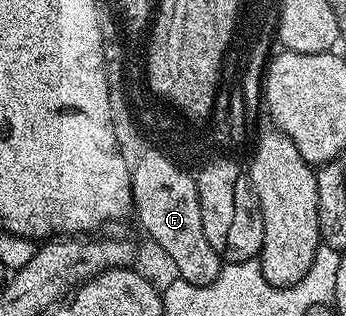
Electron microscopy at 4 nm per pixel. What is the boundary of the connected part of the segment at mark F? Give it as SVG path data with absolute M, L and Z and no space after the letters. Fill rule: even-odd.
M161 150L146 152L137 155L136 164L134 160L131 165L134 216L140 219L145 234L168 255L179 279L194 286L206 286L218 278L222 261L214 246L206 242L206 230L202 230L202 206L198 202L196 177Z

